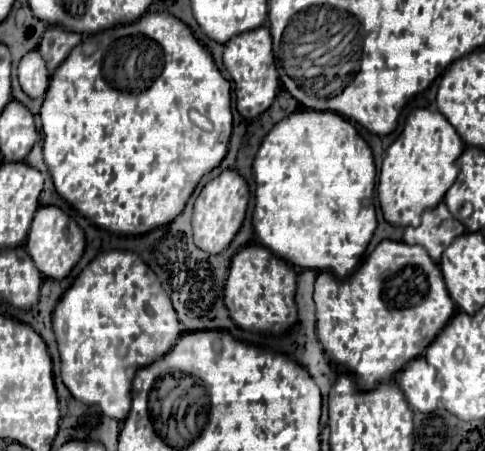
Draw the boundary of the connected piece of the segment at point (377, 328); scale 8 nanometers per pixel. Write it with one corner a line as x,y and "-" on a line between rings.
382,240
374,252
358,266
348,278
336,278
334,274
318,274
314,288
316,302
316,332
332,362
354,372
362,388
372,388
374,384
388,380
406,362
424,354
424,348
434,340
434,336
444,328
444,324
454,316
454,302
444,286
444,276
424,246
408,246
406,242

